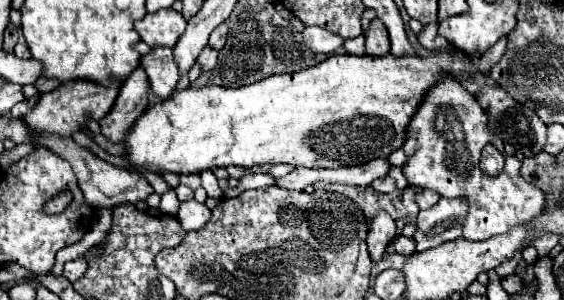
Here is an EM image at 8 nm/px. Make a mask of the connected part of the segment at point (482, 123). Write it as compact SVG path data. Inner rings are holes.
M440 78L426 94L416 116L410 120L402 148L408 154L408 162L402 168L412 186L436 190L444 198L466 196L470 200L468 220L464 224L464 238L468 240L488 240L504 234L514 226L530 222L544 210L544 192L522 180L520 160L504 152L502 140L490 132L488 118L478 100L452 78ZM486 144L494 144L506 160L498 176L486 176L478 168L480 150Z

